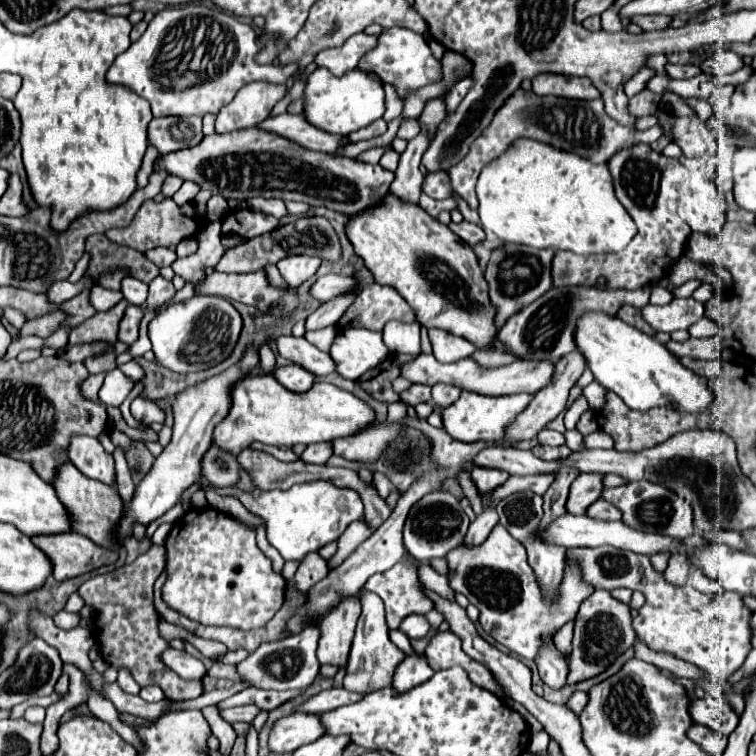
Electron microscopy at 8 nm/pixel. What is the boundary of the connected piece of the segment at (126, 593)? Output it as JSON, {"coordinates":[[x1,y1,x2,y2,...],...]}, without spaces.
{"coordinates":[[152,545,134,563,122,565,110,573,96,575,84,581,78,589,78,595,84,599,86,605,94,607,94,613,96,613,94,639,102,659,108,665,116,665,116,669,126,667,140,687,158,685,168,699,174,699,174,701,196,699,202,693,202,683,180,679,162,661,162,653,170,647,170,643,158,631,160,617,154,609,152,587,158,575,162,573,164,565,166,565,166,549,162,545]]}

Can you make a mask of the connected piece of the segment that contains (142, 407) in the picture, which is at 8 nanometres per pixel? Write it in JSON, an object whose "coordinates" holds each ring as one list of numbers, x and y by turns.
{"coordinates":[[136,397,132,401,132,407,130,407,134,419,142,421,142,423,152,423,152,421,158,421,158,423,164,423,166,419,166,411,156,403,156,401,150,401,150,399,144,399,144,397]]}

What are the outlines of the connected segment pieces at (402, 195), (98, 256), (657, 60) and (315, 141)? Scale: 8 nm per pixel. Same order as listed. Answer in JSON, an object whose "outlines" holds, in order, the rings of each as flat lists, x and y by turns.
{"outlines":[[[424,131,414,137,412,141,408,141,406,151,400,155,400,165,396,169,396,179,390,187,390,193,410,205,418,205,418,197,420,197,420,183,422,183,422,173,420,173,420,157,422,153,428,149,428,137,424,135]],[[90,235,86,239,86,251,92,255,88,277,98,277,100,273,114,269,114,267,126,267,132,271,132,277,150,283,158,275,158,267,144,257,144,253,138,253,136,249,112,243,104,235]],[[651,55,648,57,648,67,652,68,656,74,666,75,666,63,667,57,665,55]],[[282,113,282,115,274,115,264,119,258,129,276,133,280,137,286,137,306,149,312,151,324,151,324,153,334,153,338,147,346,145,346,141,338,135,320,131,312,125,308,125,308,121,304,119,304,115,292,115,292,113]]]}

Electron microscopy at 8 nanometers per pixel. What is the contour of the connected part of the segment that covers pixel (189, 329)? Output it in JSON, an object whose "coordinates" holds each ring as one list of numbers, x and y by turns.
{"coordinates":[[194,295,158,313,148,323,148,337,152,341,152,351,158,365,174,373,188,373,208,369,224,361,232,353,240,329,242,329,240,313,232,307,230,301,222,297,218,299,208,295]]}

